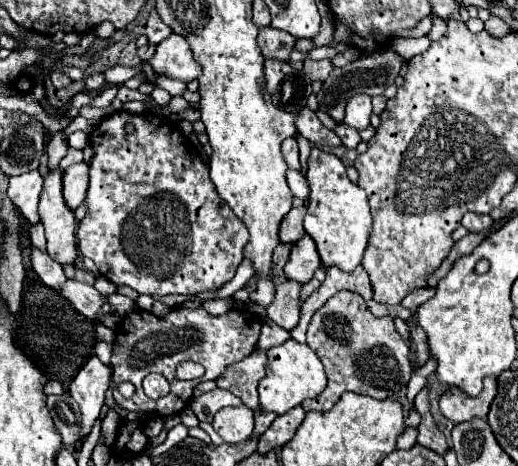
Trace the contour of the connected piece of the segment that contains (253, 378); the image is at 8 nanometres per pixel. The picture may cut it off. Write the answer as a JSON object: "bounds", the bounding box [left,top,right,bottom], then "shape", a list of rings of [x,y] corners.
{"bounds":[216,350,268,410],"shape":[[[254,350],[250,356],[246,356],[242,362],[236,362],[234,366],[228,366],[226,372],[216,380],[218,388],[230,390],[236,396],[242,398],[242,402],[256,410],[258,408],[258,382],[266,376],[268,356],[264,350]]]}

